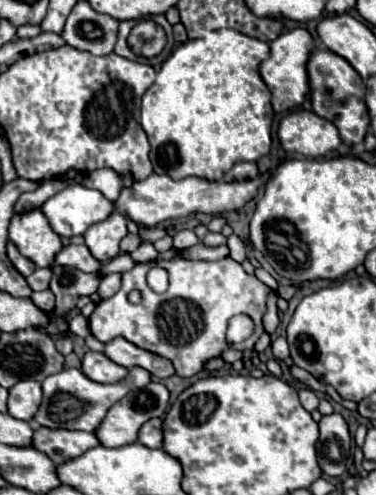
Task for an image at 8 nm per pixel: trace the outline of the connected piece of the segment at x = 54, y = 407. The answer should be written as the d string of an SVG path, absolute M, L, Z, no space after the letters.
M133 367L129 369L129 375L123 381L117 381L113 385L95 383L89 377L85 377L79 369L63 369L57 375L49 375L49 379L43 381L43 403L33 417L39 425L49 429L77 429L77 431L91 431L95 433L105 419L107 411L121 401L131 389L145 387L151 381L151 375L141 369Z

